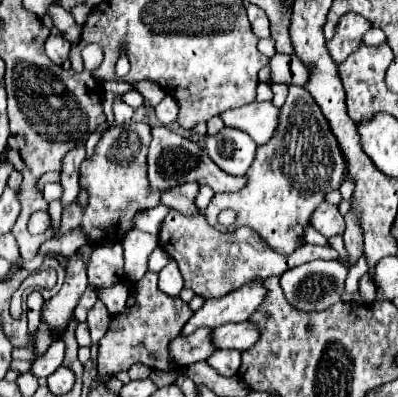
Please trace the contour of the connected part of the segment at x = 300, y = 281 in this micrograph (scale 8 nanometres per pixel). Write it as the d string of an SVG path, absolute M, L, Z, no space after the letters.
M311 261L307 265L293 267L283 273L281 289L287 297L287 303L299 311L325 311L337 301L341 301L341 293L345 289L349 267L341 261Z

